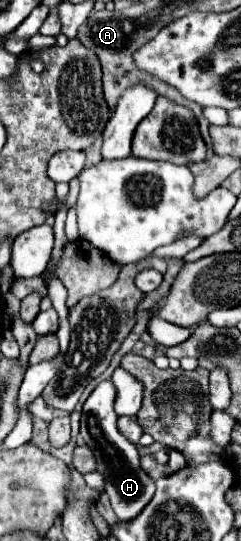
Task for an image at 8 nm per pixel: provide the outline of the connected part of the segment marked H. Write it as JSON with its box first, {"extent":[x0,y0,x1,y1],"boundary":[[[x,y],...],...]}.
{"extent":[81,381,155,523],"boundary":[[[101,381],[83,405],[81,437],[85,439],[85,445],[93,451],[93,455],[97,459],[95,471],[101,473],[105,479],[105,493],[109,495],[109,501],[111,501],[111,507],[113,507],[117,519],[121,523],[129,523],[153,499],[155,483],[141,467],[137,445],[131,443],[117,429],[117,413],[113,409],[113,401],[115,401],[115,387],[111,385],[111,381]]]}

